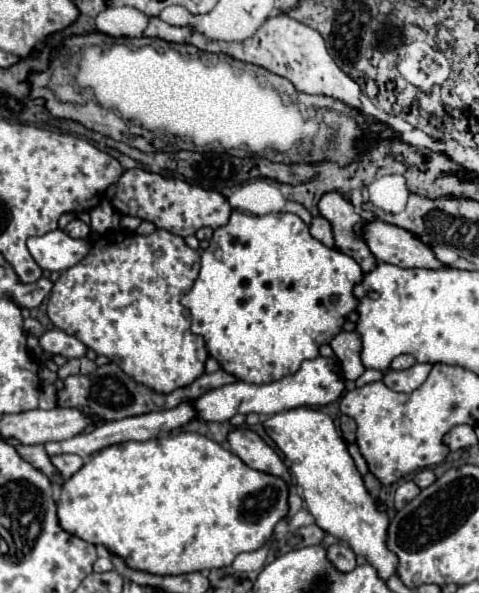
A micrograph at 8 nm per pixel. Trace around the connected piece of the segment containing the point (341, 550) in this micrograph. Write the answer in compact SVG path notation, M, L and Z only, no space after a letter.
M334 543L326 549L328 561L340 571L340 573L348 573L356 567L356 555L354 551L346 545L346 543Z

